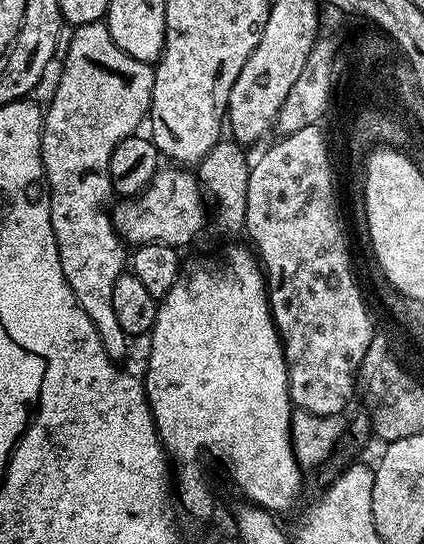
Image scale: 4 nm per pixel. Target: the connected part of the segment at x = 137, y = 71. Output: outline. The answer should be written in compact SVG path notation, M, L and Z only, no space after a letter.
M106 23L81 24L65 44L67 57L63 60L63 73L59 76L59 89L51 96L51 105L45 108L43 117L43 137L41 154L43 155L43 172L47 175L47 186L51 193L51 221L57 238L57 250L61 258L61 270L77 298L77 302L89 314L105 350L111 359L119 362L127 352L129 337L121 330L117 314L113 314L113 286L117 278L124 275L129 264L129 252L125 241L115 227L110 211L103 207L107 199L113 196L111 184L111 159L113 150L125 138L140 131L139 123L148 119L151 110L151 95L155 81L154 67L121 50L113 42Z

